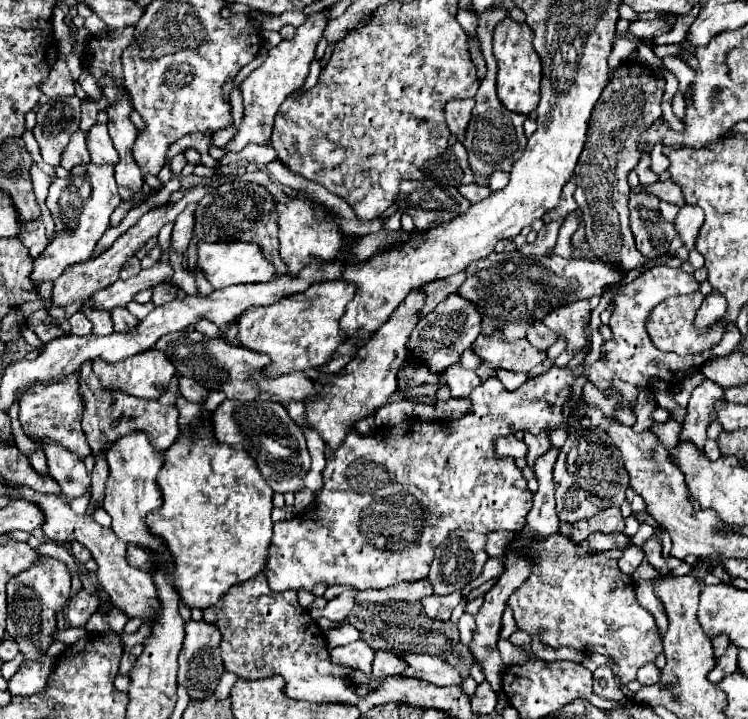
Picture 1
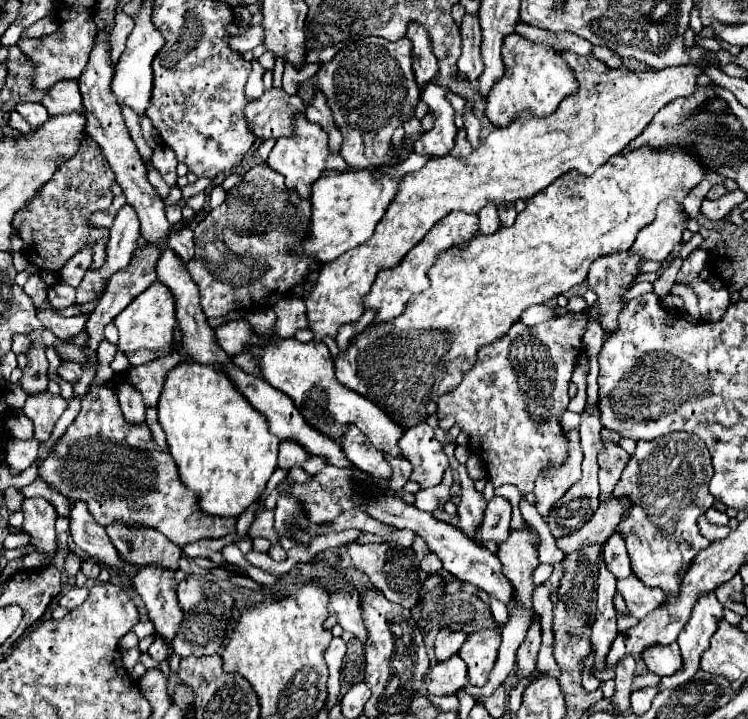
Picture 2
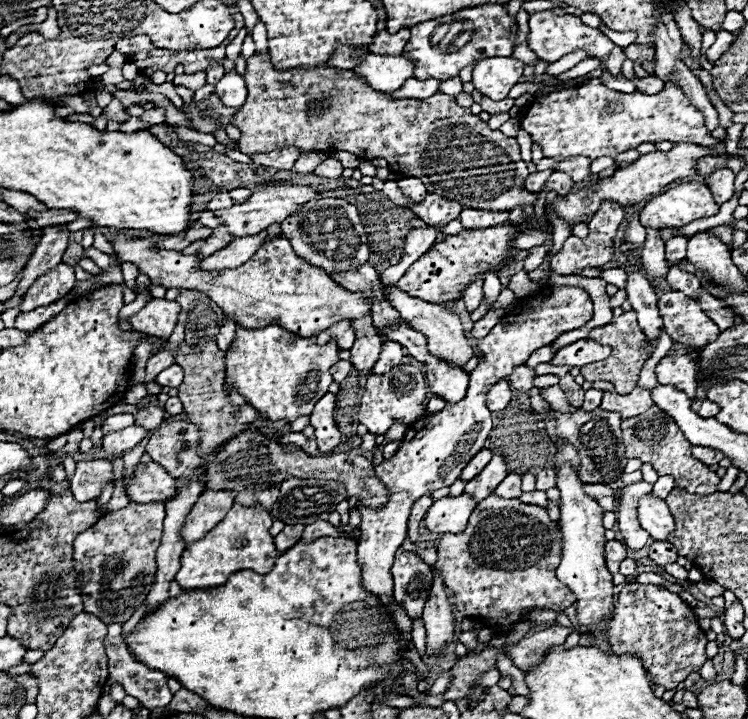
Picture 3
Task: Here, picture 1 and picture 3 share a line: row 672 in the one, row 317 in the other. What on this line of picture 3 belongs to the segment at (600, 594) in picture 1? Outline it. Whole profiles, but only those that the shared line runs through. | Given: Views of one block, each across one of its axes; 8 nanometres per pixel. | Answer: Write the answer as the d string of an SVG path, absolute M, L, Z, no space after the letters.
M630 310L630 312L624 312L622 316L616 318L616 322L608 324L608 326L602 326L602 328L594 328L588 336L590 340L598 340L600 344L610 344L614 348L614 352L598 362L598 364L588 364L586 368L580 370L580 374L590 380L590 382L598 382L598 380L606 380L606 382L612 382L616 392L618 394L626 394L626 392L632 392L636 388L636 382L638 382L638 374L644 366L644 362L650 358L648 354L648 344L646 344L646 336L642 334L642 330L638 328L638 322L636 322L636 312Z

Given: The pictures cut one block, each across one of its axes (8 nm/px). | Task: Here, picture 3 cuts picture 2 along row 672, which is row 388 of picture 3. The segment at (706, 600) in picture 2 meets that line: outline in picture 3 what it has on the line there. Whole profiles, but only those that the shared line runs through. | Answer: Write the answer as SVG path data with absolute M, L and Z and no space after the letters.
M666 354L656 366L656 378L660 384L672 384L676 390L686 392L690 398L696 392L696 364L694 356L670 356Z

